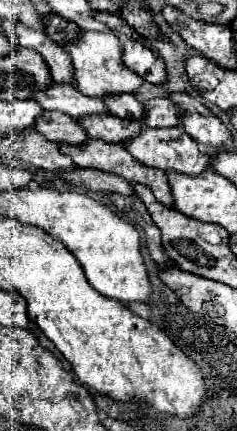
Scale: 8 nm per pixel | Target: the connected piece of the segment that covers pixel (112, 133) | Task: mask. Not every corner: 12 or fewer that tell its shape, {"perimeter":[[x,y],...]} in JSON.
{"perimeter":[[114,115],[82,117],[92,139],[122,143],[142,131],[138,121]]}

